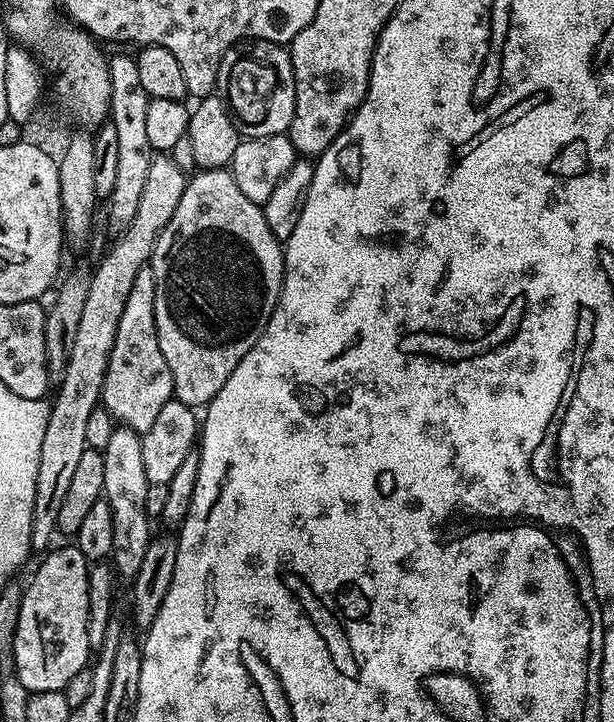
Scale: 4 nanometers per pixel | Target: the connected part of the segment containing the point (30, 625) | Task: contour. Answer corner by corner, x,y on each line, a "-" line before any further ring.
75,546
69,548
53,547
43,557
44,560
36,568
32,581
27,581
24,597
20,603
20,613
16,623
16,631
11,637
12,656
16,659
14,675
29,692
59,692
89,663
88,647
88,574
90,561
84,557
82,550

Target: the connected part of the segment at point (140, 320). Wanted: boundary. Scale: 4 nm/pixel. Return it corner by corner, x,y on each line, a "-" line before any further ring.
150,266
138,272
126,302
126,310
122,310
122,320
118,322
118,334
108,354
108,368
100,394
102,407
113,421
137,434
150,430
162,406
173,399
170,366
166,366
166,358
162,358
162,346
158,346
154,318
154,274

